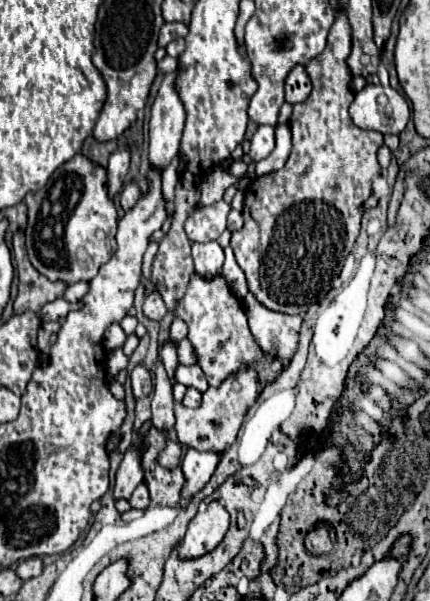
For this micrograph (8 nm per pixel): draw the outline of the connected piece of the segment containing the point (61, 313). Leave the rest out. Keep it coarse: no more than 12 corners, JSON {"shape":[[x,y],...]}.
{"shape":[[63,298],[44,305],[42,322],[58,321],[70,311],[83,307],[81,301],[66,302]]}

